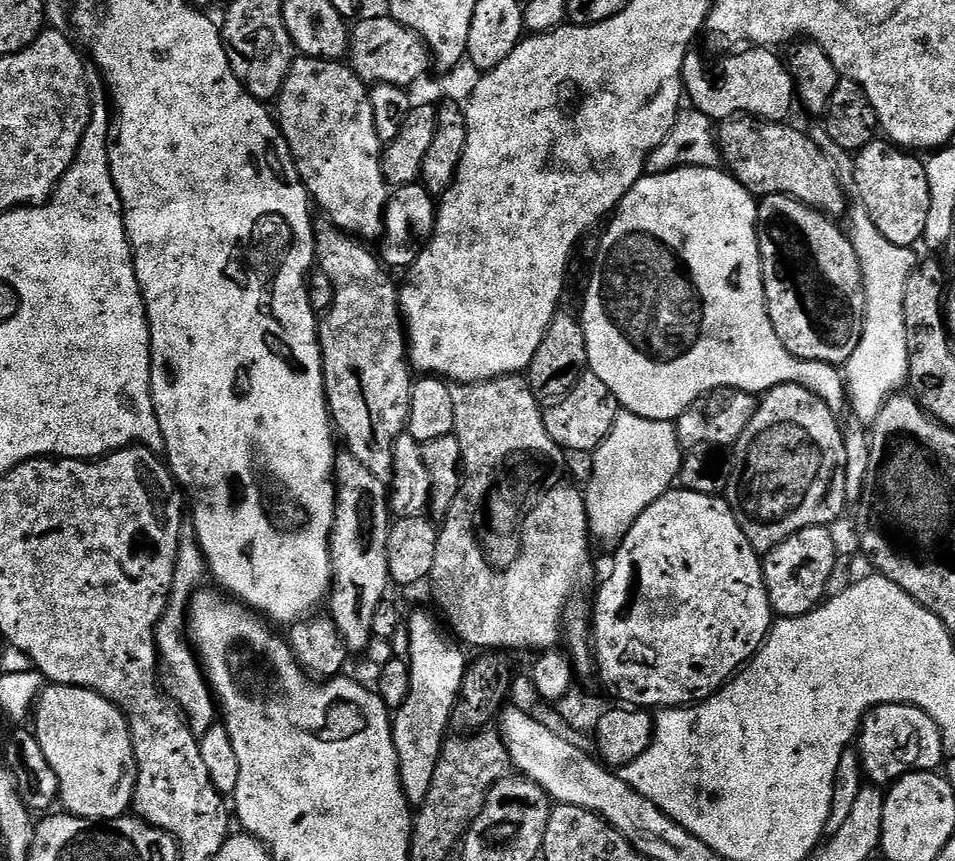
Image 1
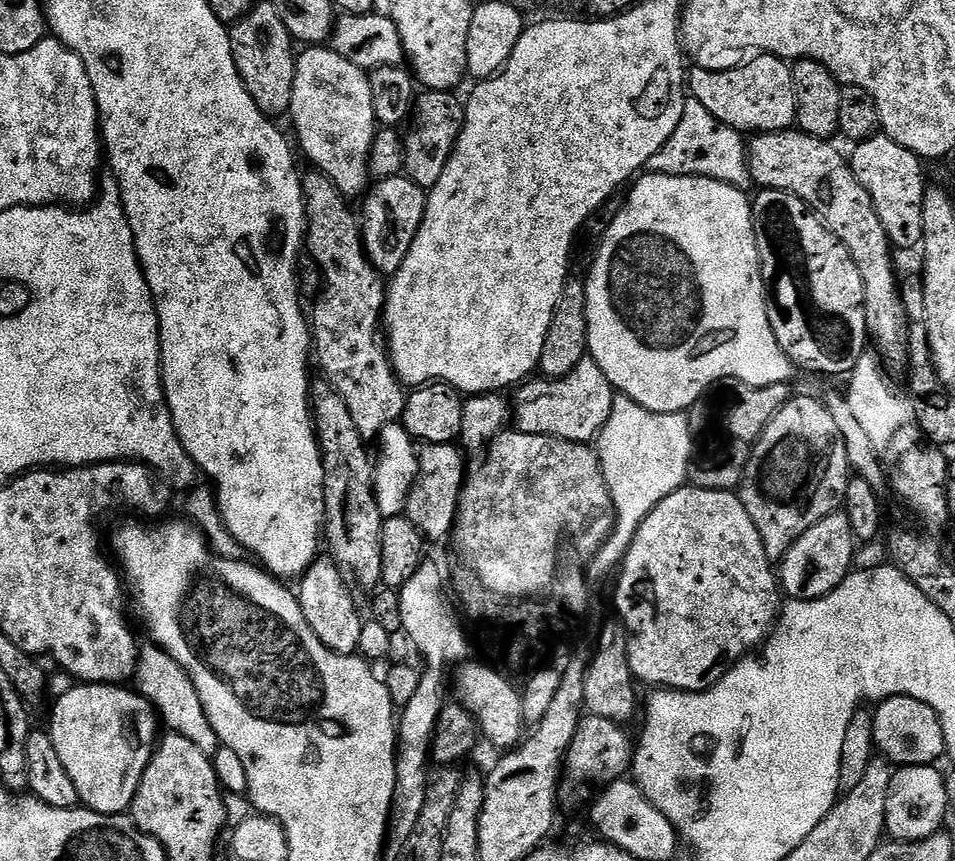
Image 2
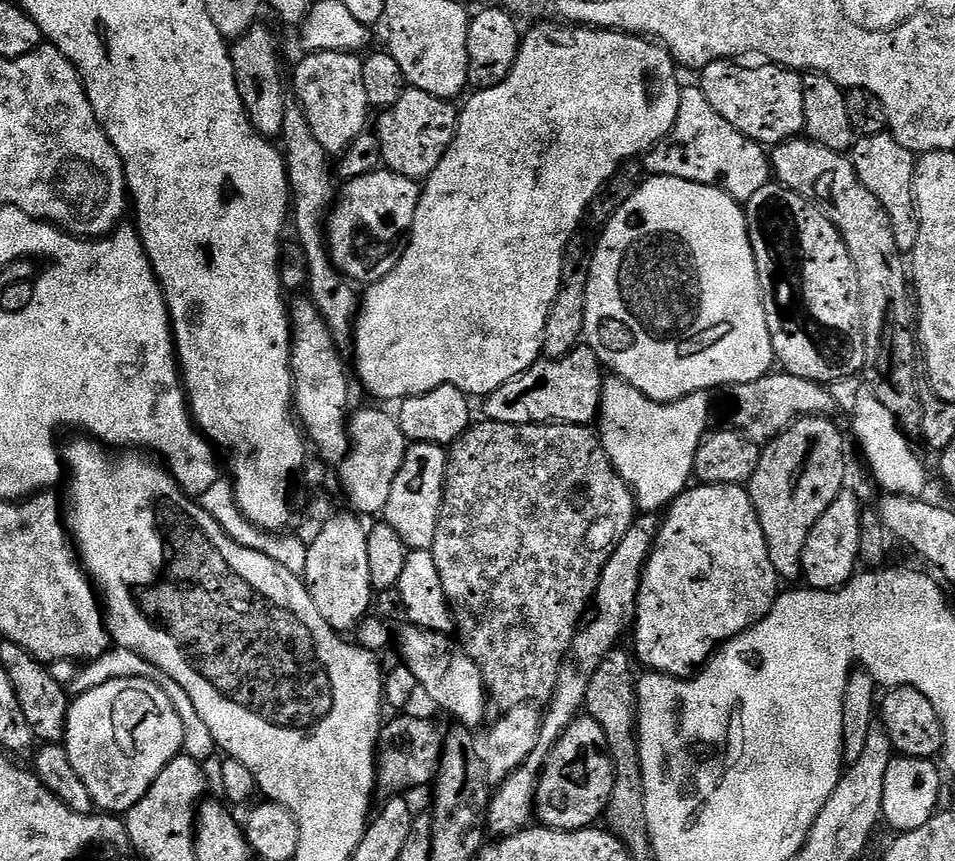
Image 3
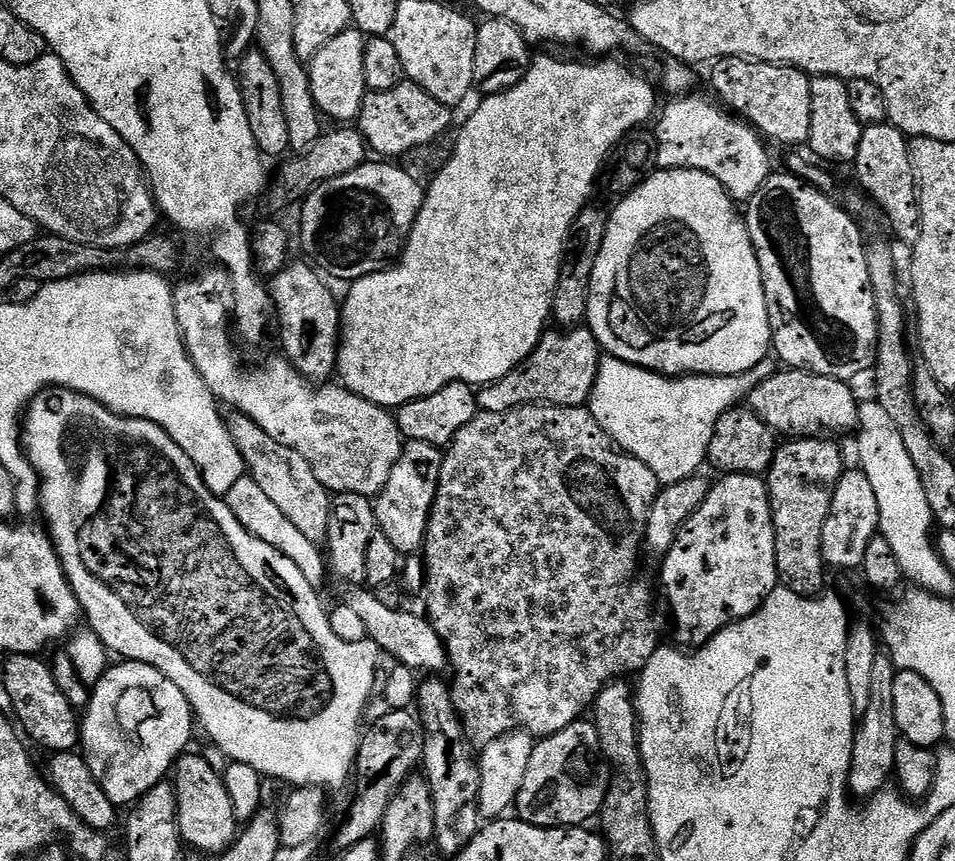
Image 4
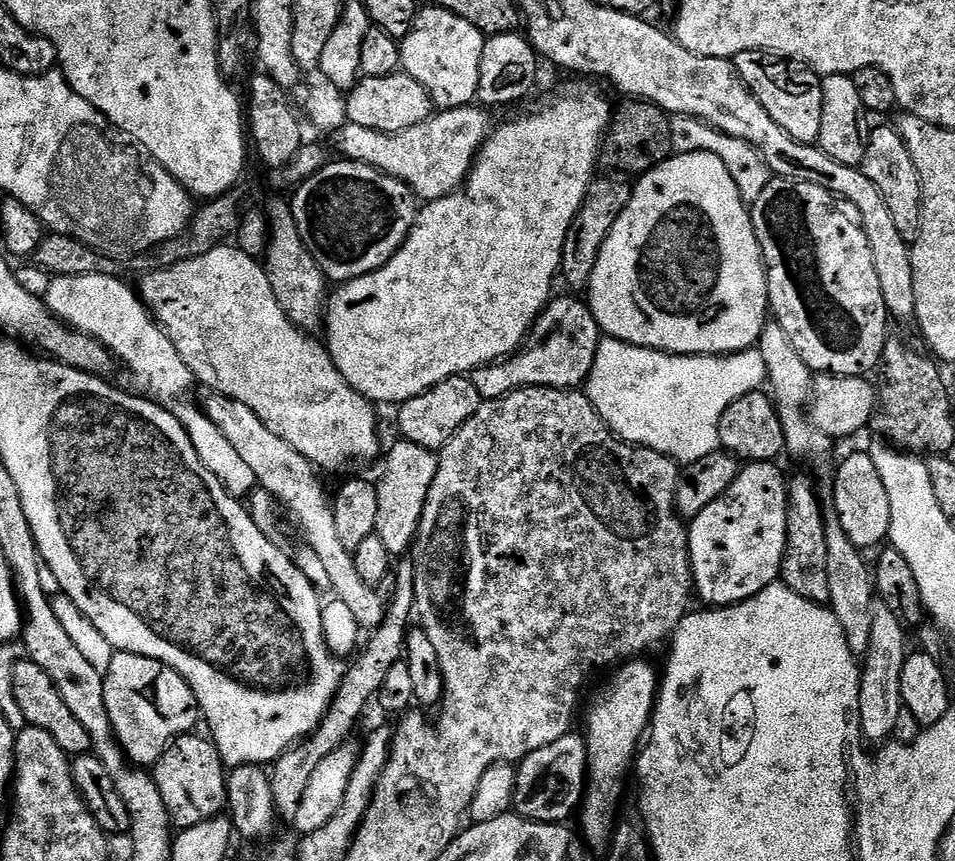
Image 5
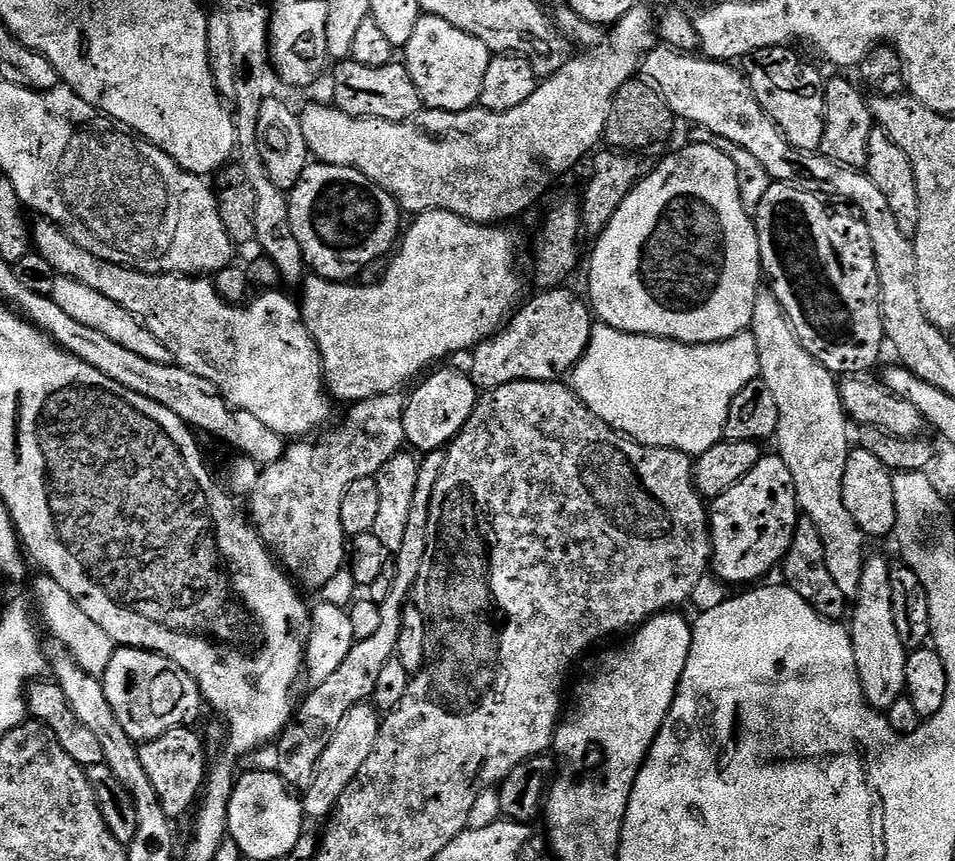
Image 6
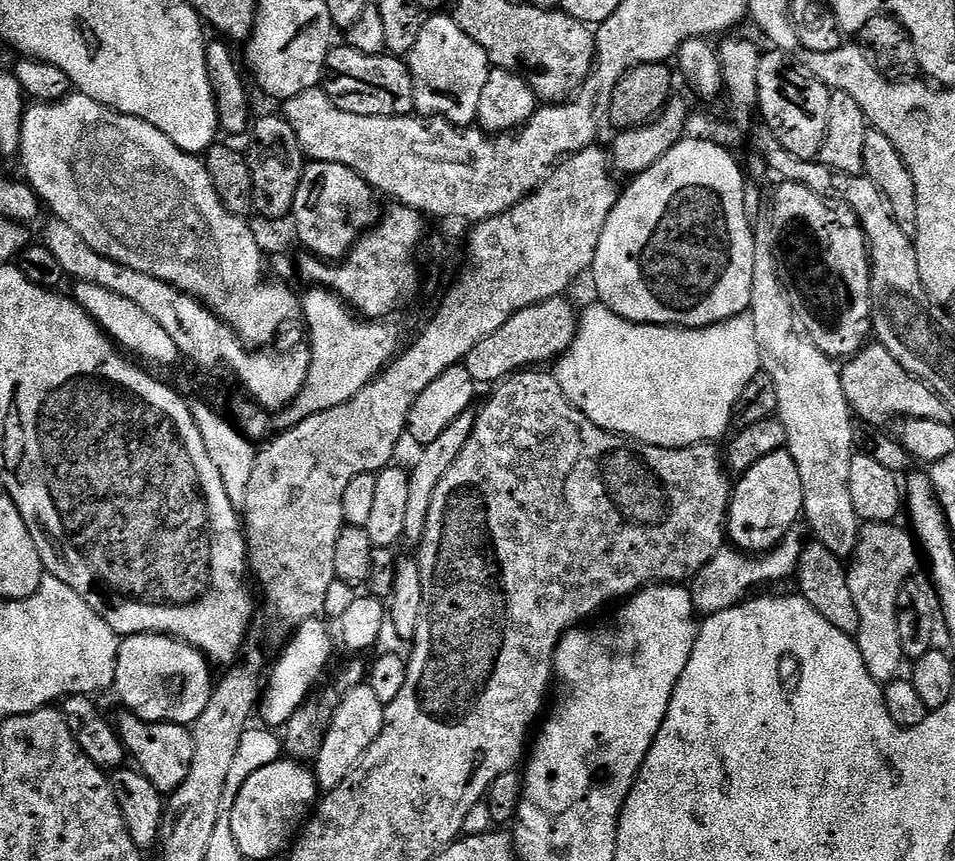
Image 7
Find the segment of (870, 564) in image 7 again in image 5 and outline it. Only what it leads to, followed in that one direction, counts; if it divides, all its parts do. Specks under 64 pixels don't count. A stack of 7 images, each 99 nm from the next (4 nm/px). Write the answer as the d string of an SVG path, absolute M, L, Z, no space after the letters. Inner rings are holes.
M877 602L872 610L874 622L870 629L870 646L868 655L863 657L862 671L860 674L860 731L863 732L865 741L887 741L895 733L898 726L898 714L902 707L900 691L902 690L902 666L906 649L904 649L904 636L906 630L886 610L886 606Z

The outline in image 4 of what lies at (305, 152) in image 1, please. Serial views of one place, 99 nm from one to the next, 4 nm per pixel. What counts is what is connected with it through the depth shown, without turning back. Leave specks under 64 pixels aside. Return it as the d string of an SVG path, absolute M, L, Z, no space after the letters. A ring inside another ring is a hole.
M350 26L342 34L331 36L314 54L307 65L310 90L314 94L316 107L332 122L352 122L360 115L360 107L368 92L366 74L362 74L362 58L366 36L357 27Z

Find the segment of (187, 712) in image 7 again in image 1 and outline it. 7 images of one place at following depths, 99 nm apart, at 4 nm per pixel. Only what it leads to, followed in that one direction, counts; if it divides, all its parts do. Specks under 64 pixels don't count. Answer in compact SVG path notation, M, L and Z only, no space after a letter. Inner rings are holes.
M52 684L44 689L34 705L34 731L46 754L46 762L54 766L60 783L59 803L65 813L81 816L89 822L113 822L121 819L131 809L132 795L136 789L136 755L128 717L111 704L105 696L88 688L71 688L69 684Z

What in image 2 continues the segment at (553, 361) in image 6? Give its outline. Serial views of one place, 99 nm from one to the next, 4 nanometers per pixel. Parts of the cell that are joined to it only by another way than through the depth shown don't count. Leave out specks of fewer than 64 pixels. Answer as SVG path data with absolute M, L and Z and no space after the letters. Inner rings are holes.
M591 358L578 362L570 374L557 380L529 378L515 392L516 397L510 400L510 416L515 431L586 445L591 445L603 432L617 398L611 382L606 374L602 374L602 366Z

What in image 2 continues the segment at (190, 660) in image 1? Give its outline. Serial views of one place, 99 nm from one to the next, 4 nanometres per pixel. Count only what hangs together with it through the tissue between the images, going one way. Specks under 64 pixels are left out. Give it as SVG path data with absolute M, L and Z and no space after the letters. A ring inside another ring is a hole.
M147 646L141 649L137 657L137 665L133 669L135 691L151 701L152 705L159 712L161 721L166 722L169 731L182 734L184 738L189 738L190 742L197 746L202 754L215 756L220 747L217 734L206 718L202 700L198 695L198 690L193 684L193 680L186 674L184 668L174 662L171 655L164 649L155 646Z

